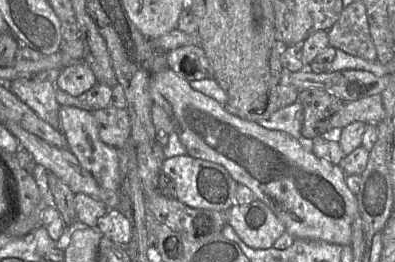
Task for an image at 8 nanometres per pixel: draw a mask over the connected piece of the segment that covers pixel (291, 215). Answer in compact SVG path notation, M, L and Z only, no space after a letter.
M170 68L151 76L150 96L170 116L187 155L222 165L238 183L248 187L284 224L286 232L295 239L319 240L331 244L351 245L352 222L359 213L356 195L346 185L342 168L316 157L303 139L278 130L268 130L257 122L240 119L227 112L213 98L194 90L190 83Z

